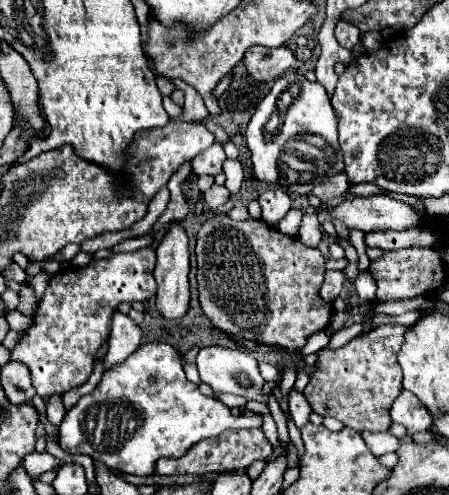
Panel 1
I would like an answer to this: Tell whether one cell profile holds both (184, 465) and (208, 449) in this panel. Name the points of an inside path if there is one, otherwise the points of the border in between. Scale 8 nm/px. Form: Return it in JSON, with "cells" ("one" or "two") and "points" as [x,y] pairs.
{"cells":"one","points":[[194,451]]}

